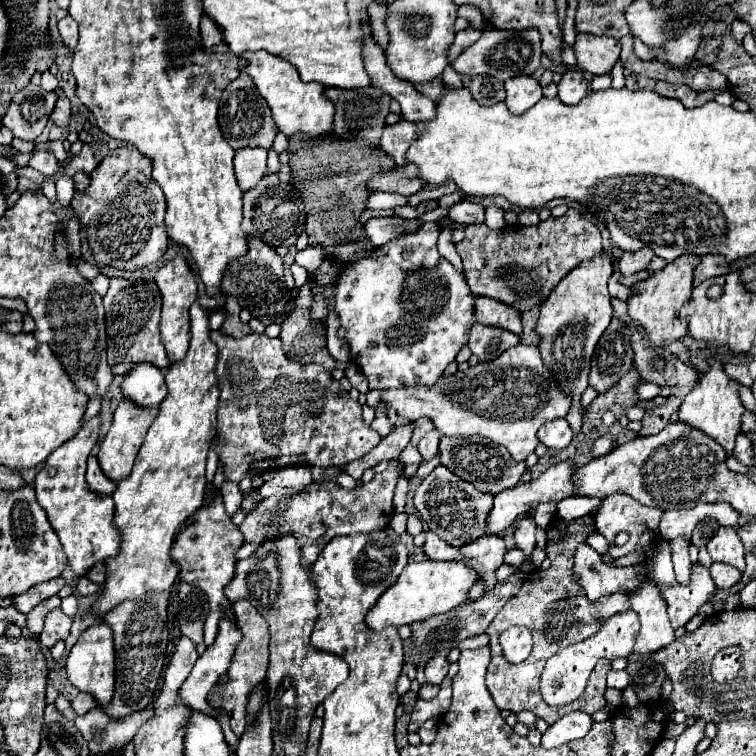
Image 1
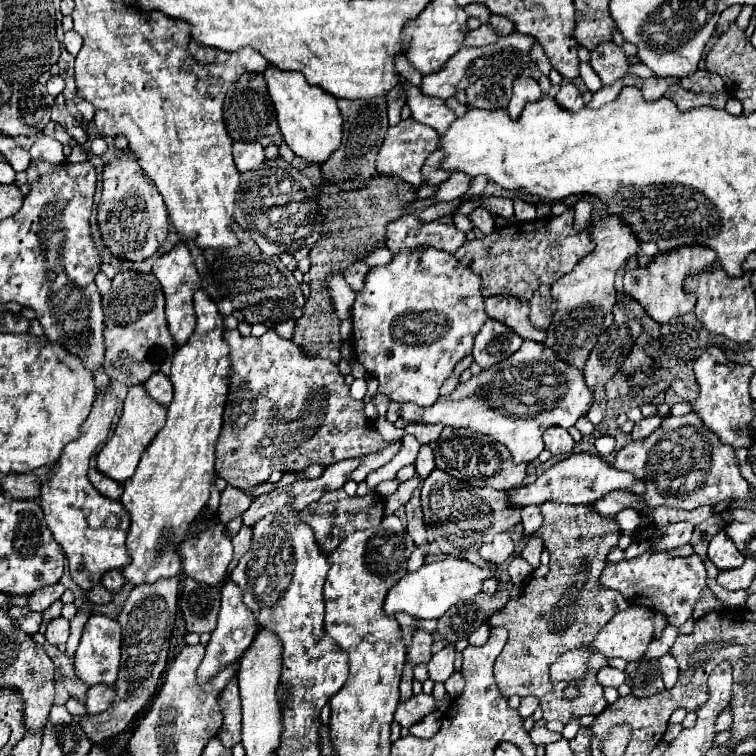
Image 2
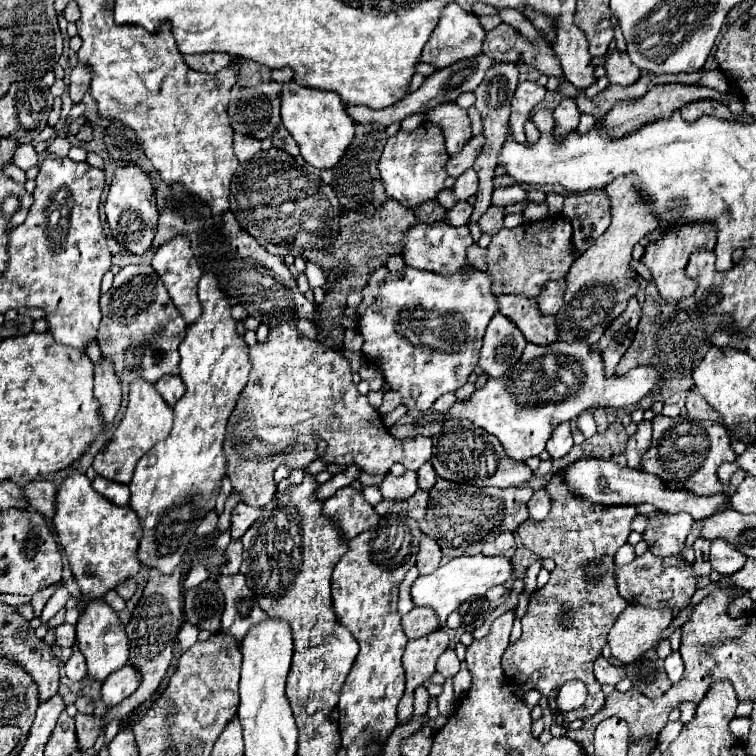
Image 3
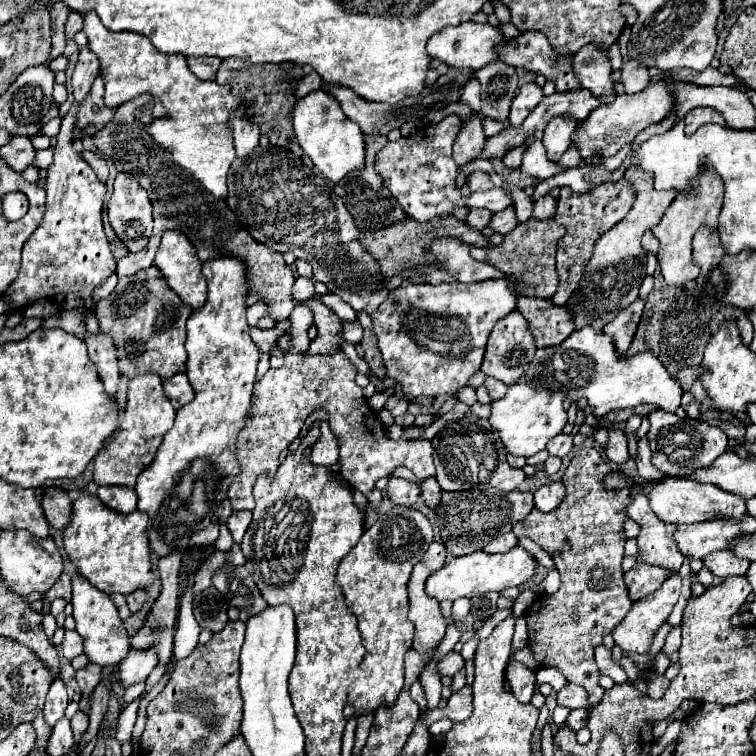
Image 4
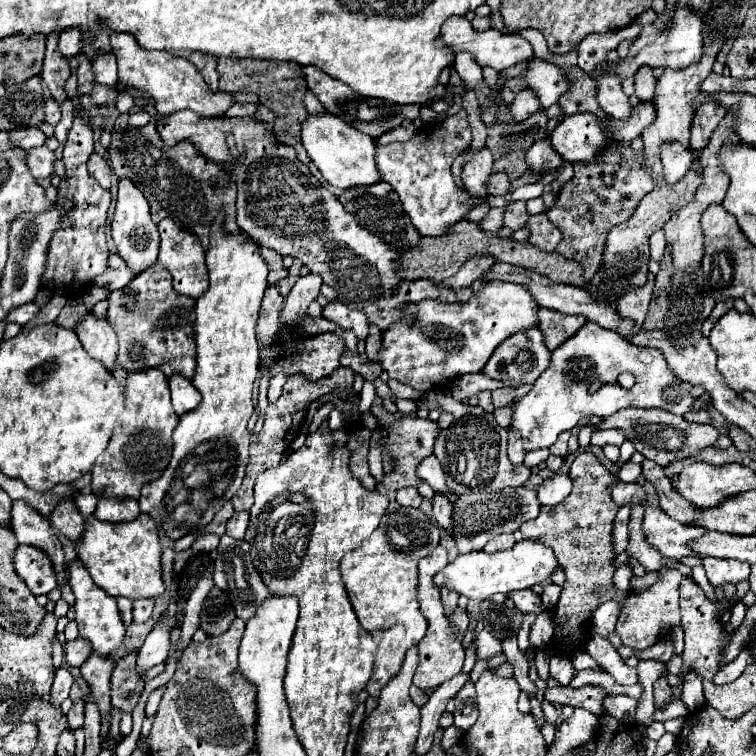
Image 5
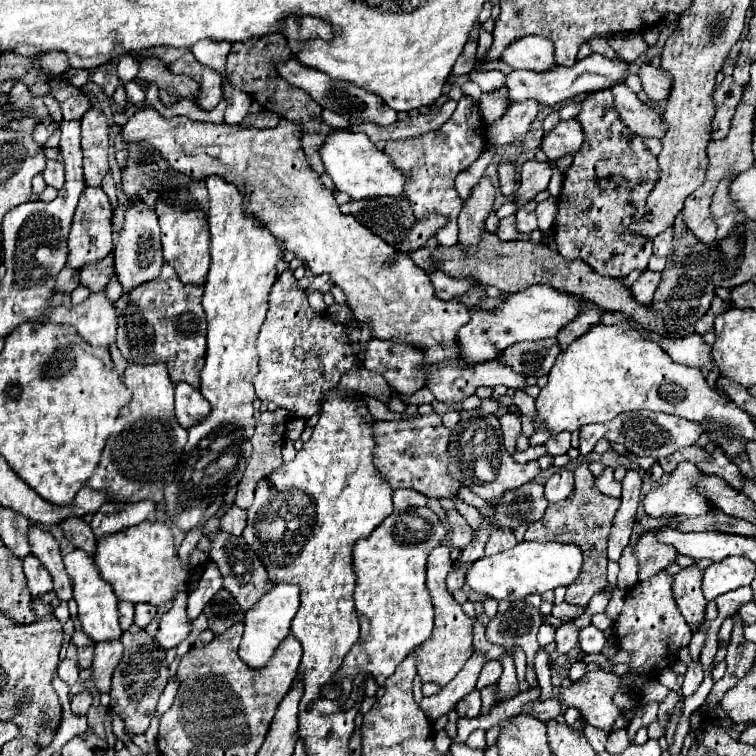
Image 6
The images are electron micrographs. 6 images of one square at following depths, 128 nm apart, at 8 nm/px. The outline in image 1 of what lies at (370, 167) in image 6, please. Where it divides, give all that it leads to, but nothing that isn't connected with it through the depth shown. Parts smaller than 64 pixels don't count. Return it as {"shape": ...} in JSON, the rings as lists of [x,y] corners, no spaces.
{"shape":[[[264,50],[254,52],[254,54],[244,52],[240,56],[244,56],[248,60],[248,66],[242,68],[242,72],[252,76],[254,84],[258,86],[258,92],[268,102],[268,106],[272,110],[272,118],[282,134],[286,134],[288,138],[294,134],[306,134],[314,140],[332,136],[332,132],[334,132],[334,104],[332,104],[332,100],[326,98],[322,84],[302,82],[300,74],[296,72],[296,68],[292,64],[288,64],[286,60],[280,60],[278,56],[272,56],[270,52],[264,52]]]}

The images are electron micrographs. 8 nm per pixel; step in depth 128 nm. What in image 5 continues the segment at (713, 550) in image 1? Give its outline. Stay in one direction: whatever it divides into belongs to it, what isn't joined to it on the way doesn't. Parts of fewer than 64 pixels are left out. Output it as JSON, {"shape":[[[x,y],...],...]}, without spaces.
{"shape":[[[704,558],[702,564],[704,564],[704,568],[706,568],[708,582],[710,582],[714,588],[716,588],[716,586],[724,586],[724,584],[738,584],[738,582],[748,580],[748,576],[750,576],[750,564],[748,564],[748,562]]]}

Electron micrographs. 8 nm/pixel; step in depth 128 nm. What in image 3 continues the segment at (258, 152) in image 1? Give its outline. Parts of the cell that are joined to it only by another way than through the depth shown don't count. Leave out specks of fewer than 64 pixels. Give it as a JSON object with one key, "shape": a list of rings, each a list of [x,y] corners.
{"shape":[[[236,132],[236,134],[234,134],[234,152],[236,152],[236,156],[238,156],[240,162],[246,162],[246,160],[250,160],[256,152],[260,152],[260,140]]]}

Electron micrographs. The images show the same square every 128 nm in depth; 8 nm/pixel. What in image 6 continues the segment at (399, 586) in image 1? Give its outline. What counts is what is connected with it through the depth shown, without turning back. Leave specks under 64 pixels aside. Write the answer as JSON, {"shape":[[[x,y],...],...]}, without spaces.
{"shape":[[[520,542],[492,558],[484,556],[466,572],[466,582],[482,596],[496,600],[518,600],[528,594],[544,594],[558,586],[570,586],[582,568],[582,550],[570,542]]]}

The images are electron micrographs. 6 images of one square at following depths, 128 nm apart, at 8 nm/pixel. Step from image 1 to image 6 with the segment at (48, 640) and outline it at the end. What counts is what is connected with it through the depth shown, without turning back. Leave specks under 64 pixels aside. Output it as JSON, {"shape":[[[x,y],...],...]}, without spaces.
{"shape":[[[86,646],[86,648],[78,648],[78,666],[80,670],[88,670],[92,666],[94,660],[94,648]]]}

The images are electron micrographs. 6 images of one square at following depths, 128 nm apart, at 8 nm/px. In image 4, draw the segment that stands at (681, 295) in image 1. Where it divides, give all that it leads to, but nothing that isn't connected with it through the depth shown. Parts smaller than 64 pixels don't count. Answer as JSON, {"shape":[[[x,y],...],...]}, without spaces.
{"shape":[[[704,168],[696,180],[692,180],[692,190],[694,194],[688,192],[680,192],[674,202],[668,206],[668,210],[664,212],[664,218],[660,220],[660,224],[652,230],[654,236],[660,240],[662,248],[658,254],[658,262],[662,268],[662,276],[666,280],[666,284],[684,284],[688,280],[696,280],[700,266],[694,264],[692,260],[692,236],[696,234],[696,230],[702,224],[708,224],[710,228],[714,228],[718,224],[718,214],[722,208],[722,194],[724,194],[724,184],[720,180],[720,176],[714,172],[714,168]]]}

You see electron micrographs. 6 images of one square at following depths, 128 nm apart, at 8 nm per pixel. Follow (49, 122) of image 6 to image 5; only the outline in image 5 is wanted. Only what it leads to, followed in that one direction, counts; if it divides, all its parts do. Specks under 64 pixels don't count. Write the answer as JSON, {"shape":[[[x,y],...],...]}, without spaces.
{"shape":[[[22,128],[22,130],[12,130],[10,132],[10,140],[24,148],[24,150],[30,150],[30,148],[36,148],[36,146],[42,146],[46,136],[40,128]]]}

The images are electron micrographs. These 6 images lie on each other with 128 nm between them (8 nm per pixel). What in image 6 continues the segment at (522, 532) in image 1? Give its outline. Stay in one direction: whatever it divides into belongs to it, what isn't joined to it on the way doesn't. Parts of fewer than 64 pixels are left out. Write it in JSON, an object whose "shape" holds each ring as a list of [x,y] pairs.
{"shape":[[[558,468],[558,470],[546,480],[546,500],[548,500],[548,502],[566,500],[572,490],[574,490],[574,472],[572,472],[572,470]]]}

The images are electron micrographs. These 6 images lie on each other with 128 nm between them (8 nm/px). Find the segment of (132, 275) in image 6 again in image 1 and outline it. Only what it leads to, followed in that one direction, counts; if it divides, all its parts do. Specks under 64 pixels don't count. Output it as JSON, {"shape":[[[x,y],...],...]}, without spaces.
{"shape":[[[126,144],[114,152],[110,152],[90,174],[92,182],[86,192],[76,192],[72,198],[72,208],[78,214],[80,224],[86,228],[90,248],[100,266],[112,266],[120,270],[136,270],[158,262],[168,246],[166,226],[164,226],[164,212],[166,212],[166,198],[158,184],[152,180],[152,164],[150,160],[140,154],[132,144]]]}

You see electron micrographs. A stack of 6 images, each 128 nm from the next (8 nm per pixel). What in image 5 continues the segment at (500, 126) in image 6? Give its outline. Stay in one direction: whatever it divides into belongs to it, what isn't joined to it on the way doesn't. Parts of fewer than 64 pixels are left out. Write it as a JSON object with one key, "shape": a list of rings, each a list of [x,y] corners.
{"shape":[[[528,90],[518,92],[512,106],[510,106],[510,114],[512,114],[514,122],[524,122],[526,118],[530,118],[538,110],[540,110],[540,100],[534,92],[528,92]]]}

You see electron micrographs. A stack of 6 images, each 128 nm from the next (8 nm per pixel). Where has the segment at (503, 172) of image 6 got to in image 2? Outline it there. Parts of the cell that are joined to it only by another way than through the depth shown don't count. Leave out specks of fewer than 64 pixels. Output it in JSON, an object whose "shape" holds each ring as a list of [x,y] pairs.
{"shape":[[[454,172],[446,182],[440,184],[440,188],[438,188],[438,192],[434,194],[434,198],[436,198],[438,202],[464,198],[464,194],[466,194],[468,188],[470,188],[470,182],[472,182],[472,178],[470,178],[468,174],[464,174],[464,172]]]}

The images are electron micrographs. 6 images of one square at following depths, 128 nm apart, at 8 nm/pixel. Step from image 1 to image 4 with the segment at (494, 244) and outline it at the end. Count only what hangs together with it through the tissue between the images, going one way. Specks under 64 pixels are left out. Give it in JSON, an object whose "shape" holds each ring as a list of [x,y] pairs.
{"shape":[[[528,218],[526,222],[520,222],[510,234],[506,234],[500,246],[494,246],[492,250],[490,248],[470,248],[470,256],[474,260],[484,260],[492,264],[506,274],[516,276],[518,284],[512,284],[512,286],[518,294],[524,284],[534,284],[538,298],[550,298],[558,288],[558,274],[554,268],[554,258],[556,258],[556,246],[564,234],[566,234],[566,228],[556,224],[552,218],[546,218],[546,220]]]}

